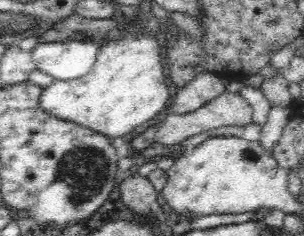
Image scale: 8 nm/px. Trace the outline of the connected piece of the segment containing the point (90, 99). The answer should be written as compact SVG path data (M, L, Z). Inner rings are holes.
M128 34L123 40L100 45L93 68L77 80L55 80L42 89L39 108L49 117L96 131L111 140L153 120L169 99L169 79L163 76L160 47L149 34Z

